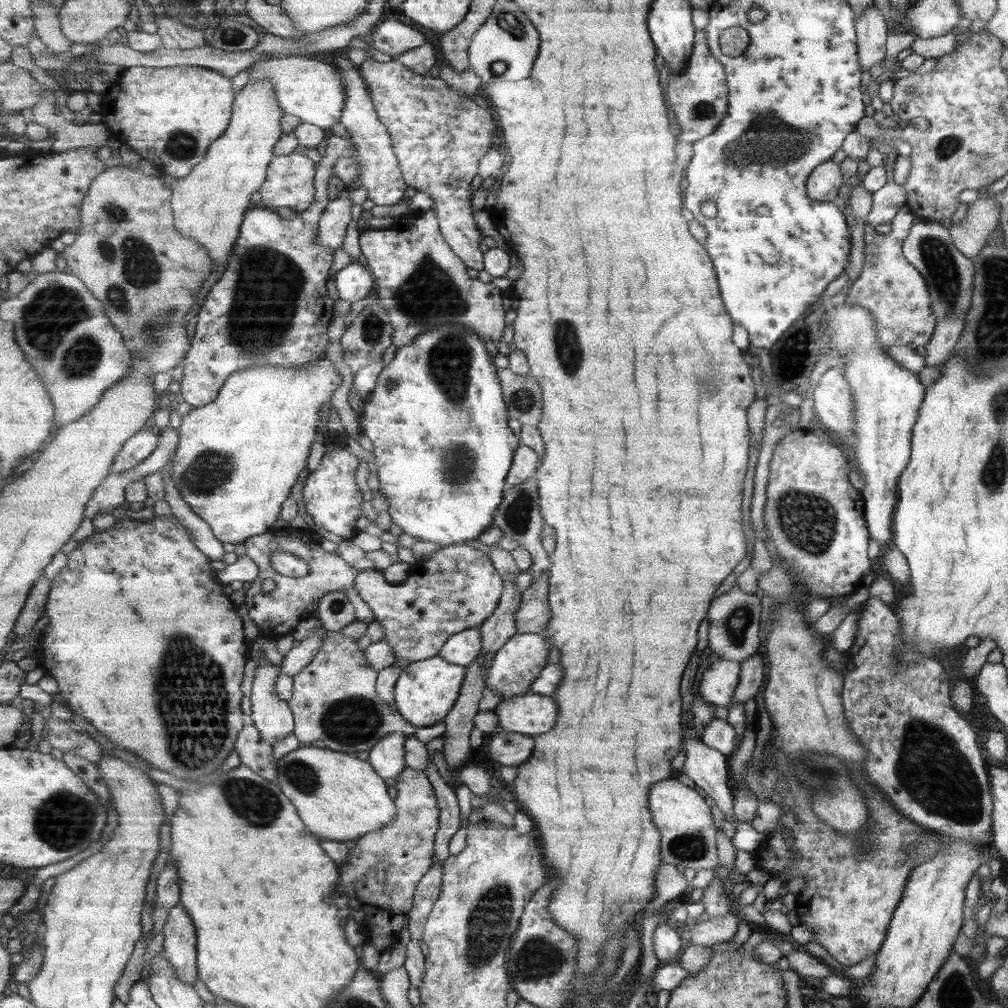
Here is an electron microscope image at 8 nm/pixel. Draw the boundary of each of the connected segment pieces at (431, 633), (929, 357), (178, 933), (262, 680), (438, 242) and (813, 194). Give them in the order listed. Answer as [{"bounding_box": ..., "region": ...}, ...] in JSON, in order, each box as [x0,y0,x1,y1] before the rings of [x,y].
[{"bounding_box":[356,544,505,664],"region":[[[452,544],[445,545],[430,559],[419,562],[410,578],[398,586],[390,584],[383,571],[369,568],[360,571],[356,588],[360,596],[372,606],[377,621],[384,626],[385,642],[395,656],[407,664],[440,656],[454,634],[484,625],[501,604],[505,593],[505,578],[494,564],[492,555],[486,551],[465,544]]]},{"bounding_box":[925,318,964,368],"region":[[[964,318],[938,320],[930,342],[925,346],[926,366],[936,368],[955,356],[955,346],[964,328]]]},{"bounding_box":[164,906,200,984],"region":[[[186,906],[174,907],[164,927],[164,948],[170,961],[178,969],[178,977],[195,984],[200,978],[198,955],[199,936],[194,918]]]},{"bounding_box":[251,659,296,748],"region":[[[268,659],[260,661],[251,696],[256,728],[274,748],[296,730],[295,712],[289,701],[278,694],[278,676],[278,665]]]},{"bounding_box":[361,210,511,348],"region":[[[434,210],[415,211],[412,215],[402,216],[396,224],[386,229],[371,228],[364,231],[361,246],[373,275],[378,279],[380,301],[390,311],[394,323],[393,342],[397,348],[408,346],[422,333],[448,323],[462,323],[472,327],[482,335],[484,342],[491,339],[498,344],[505,338],[506,313],[511,306],[511,300],[496,284],[470,278],[469,267],[446,240],[440,217]]]},{"bounding_box":[807,160,844,202],"region":[[[832,160],[824,162],[808,176],[807,195],[818,202],[838,202],[839,188],[844,181],[838,164]]]}]

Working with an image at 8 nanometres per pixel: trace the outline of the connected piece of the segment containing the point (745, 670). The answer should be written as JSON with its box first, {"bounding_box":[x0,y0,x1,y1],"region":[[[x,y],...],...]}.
{"bounding_box":[726,644,764,710],"region":[[[761,644],[760,651],[741,662],[741,681],[734,693],[734,701],[726,706],[728,710],[738,703],[745,703],[754,699],[759,692],[760,686],[764,684],[764,646]]]}

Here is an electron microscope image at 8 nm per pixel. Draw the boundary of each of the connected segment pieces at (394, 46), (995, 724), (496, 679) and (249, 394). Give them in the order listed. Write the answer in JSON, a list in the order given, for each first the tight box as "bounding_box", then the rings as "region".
[{"bounding_box":[368,20,427,58],"region":[[[400,20],[383,21],[376,26],[368,39],[374,50],[380,50],[393,58],[427,43],[422,32]]]},{"bounding_box":[958,692,1004,743],"region":[[[975,692],[973,694],[972,710],[970,712],[958,713],[962,718],[966,719],[972,726],[972,730],[978,736],[978,743],[985,743],[988,737],[988,732],[1004,730],[1002,723],[990,712],[989,706],[986,704],[986,697],[982,693]]]},{"bounding_box":[487,632,553,700],"region":[[[530,632],[515,634],[509,643],[498,652],[494,665],[490,667],[487,678],[489,688],[503,696],[503,700],[532,693],[534,684],[541,678],[544,669],[550,665],[552,647],[553,642],[550,642],[545,634]]]},{"bounding_box":[172,358,348,544],"region":[[[329,358],[326,360],[320,360],[316,364],[310,364],[306,368],[278,368],[278,366],[254,366],[254,368],[248,368],[248,370],[242,370],[233,374],[224,388],[221,390],[221,395],[216,402],[209,404],[208,406],[195,407],[185,418],[181,426],[181,438],[177,455],[173,459],[174,471],[172,471],[172,478],[176,482],[176,486],[180,488],[180,492],[184,494],[186,502],[192,506],[193,510],[196,510],[205,522],[212,526],[216,536],[222,542],[228,544],[242,544],[249,540],[249,538],[257,537],[258,535],[266,534],[274,530],[273,526],[280,520],[281,514],[286,501],[292,497],[292,488],[296,486],[296,482],[300,479],[300,474],[308,468],[310,455],[314,450],[314,441],[319,439],[318,431],[320,431],[320,411],[322,407],[330,402],[330,418],[327,421],[327,426],[330,427],[331,437],[341,437],[346,439],[348,436],[348,430],[346,426],[342,424],[342,420],[338,415],[336,408],[332,405],[331,400],[334,396],[334,392],[340,388],[342,384],[343,376],[339,374],[335,364]]]}]

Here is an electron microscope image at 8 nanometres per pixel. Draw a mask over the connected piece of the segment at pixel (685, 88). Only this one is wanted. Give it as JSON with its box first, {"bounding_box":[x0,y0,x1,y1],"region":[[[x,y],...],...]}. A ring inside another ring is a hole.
{"bounding_box":[666,29,728,143],"region":[[[702,29],[695,32],[694,54],[690,58],[690,64],[684,72],[671,74],[666,92],[670,106],[676,113],[682,129],[680,141],[696,143],[708,134],[713,134],[724,120],[724,116],[728,112],[725,66],[718,61],[718,58],[714,57],[709,49],[706,30]]]}

